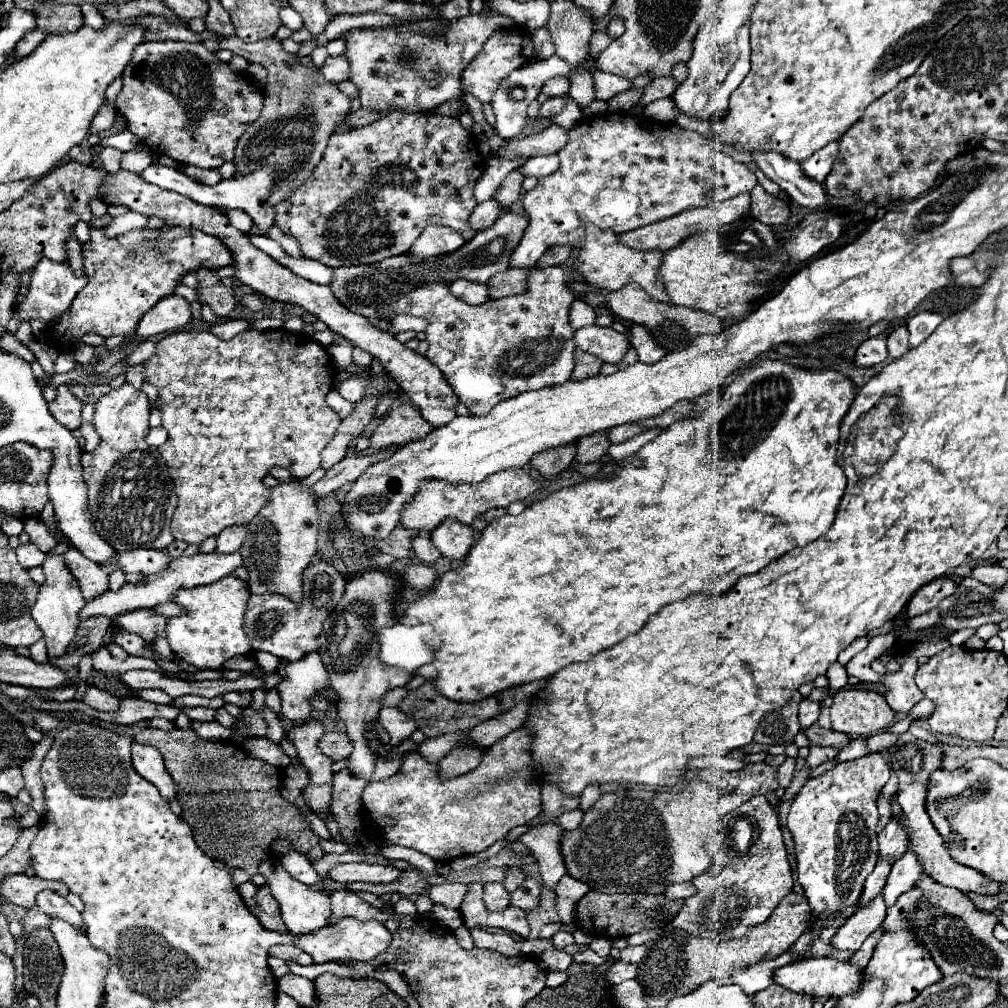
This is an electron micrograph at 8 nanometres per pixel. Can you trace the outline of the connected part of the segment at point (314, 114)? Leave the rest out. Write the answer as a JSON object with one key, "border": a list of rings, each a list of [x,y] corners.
{"border":[[[153,16],[143,18],[145,26],[144,41],[163,40],[219,40],[219,48],[227,48],[233,54],[243,56],[249,62],[263,64],[269,72],[267,86],[265,86],[265,106],[255,124],[247,128],[247,132],[239,138],[237,150],[235,150],[235,168],[237,176],[243,176],[247,172],[253,172],[261,166],[279,168],[283,176],[279,176],[279,188],[275,188],[275,196],[271,196],[271,204],[279,204],[285,200],[295,188],[299,188],[313,172],[315,164],[319,164],[323,150],[327,148],[329,136],[335,132],[335,124],[343,120],[343,114],[349,112],[349,96],[345,96],[335,84],[323,80],[321,70],[311,62],[311,58],[293,56],[283,50],[281,42],[277,38],[259,40],[255,44],[245,44],[243,40],[235,38],[221,38],[211,32],[193,34],[191,28],[183,24],[163,24],[161,20],[155,20]]]}

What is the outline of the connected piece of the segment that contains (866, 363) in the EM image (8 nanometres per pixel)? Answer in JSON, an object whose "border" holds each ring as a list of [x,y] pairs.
{"border":[[[885,334],[867,338],[855,352],[855,368],[871,368],[875,364],[881,364],[887,358],[887,344]]]}

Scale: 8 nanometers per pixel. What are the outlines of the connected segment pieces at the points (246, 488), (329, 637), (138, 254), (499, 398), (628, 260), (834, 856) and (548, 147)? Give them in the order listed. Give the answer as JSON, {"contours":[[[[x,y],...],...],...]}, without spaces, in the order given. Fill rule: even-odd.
{"contours":[[[[191,330],[191,332],[175,332],[175,334],[161,338],[161,340],[157,340],[155,348],[157,348],[155,354],[151,358],[147,358],[143,362],[143,366],[145,366],[145,382],[151,382],[159,390],[157,406],[159,406],[159,412],[163,418],[163,428],[169,434],[169,440],[163,446],[159,446],[159,454],[163,456],[163,460],[169,468],[169,476],[173,480],[175,494],[177,494],[177,508],[175,508],[173,520],[171,520],[171,532],[173,532],[175,540],[183,540],[187,544],[199,546],[203,540],[207,540],[211,536],[219,536],[225,528],[241,526],[241,524],[247,524],[251,518],[255,518],[257,512],[269,502],[271,490],[269,490],[269,486],[263,484],[263,478],[269,474],[269,470],[273,466],[287,468],[297,478],[307,478],[313,470],[317,470],[321,466],[321,450],[331,442],[331,438],[335,436],[337,426],[341,422],[339,416],[325,402],[325,396],[329,394],[329,390],[335,382],[337,370],[335,370],[335,362],[325,352],[327,348],[317,344],[309,334],[283,332],[283,330],[265,330],[265,332],[247,330],[247,332],[237,334],[231,340],[221,340],[221,338],[213,336],[209,330]]],[[[381,570],[365,572],[349,580],[341,602],[335,606],[331,616],[325,620],[319,636],[319,656],[329,672],[331,688],[339,696],[339,720],[345,724],[345,734],[353,744],[349,756],[351,774],[365,778],[367,782],[387,780],[397,774],[403,760],[397,760],[391,746],[391,738],[383,728],[379,728],[379,698],[397,686],[405,686],[411,680],[401,668],[387,666],[377,656],[377,632],[385,626],[395,624],[393,598],[399,588],[399,580]]],[[[95,228],[91,230],[91,242],[83,246],[83,258],[89,284],[75,296],[71,308],[53,328],[55,336],[63,336],[63,350],[71,350],[79,344],[87,332],[103,338],[121,334],[125,336],[125,346],[131,344],[143,314],[161,298],[169,296],[185,272],[193,272],[199,266],[217,270],[233,264],[231,250],[219,238],[201,230],[179,228],[141,228],[117,238],[105,238],[103,230]]],[[[561,266],[533,268],[527,278],[527,292],[521,296],[507,296],[499,300],[489,300],[481,306],[471,306],[457,296],[451,294],[447,282],[427,282],[417,286],[415,290],[401,296],[391,308],[379,308],[383,318],[393,318],[397,314],[419,316],[425,318],[427,324],[427,342],[429,350],[425,358],[429,358],[451,384],[453,392],[459,400],[469,408],[475,416],[485,416],[491,408],[511,396],[529,390],[541,390],[547,386],[559,386],[571,378],[575,364],[575,342],[573,328],[569,324],[569,308],[575,300],[569,290],[569,282],[573,280],[573,270],[565,270]]],[[[585,224],[585,240],[577,248],[575,270],[591,286],[597,286],[597,288],[603,288],[603,290],[619,290],[621,286],[627,286],[631,282],[635,282],[645,292],[649,292],[655,300],[669,302],[658,270],[662,262],[662,256],[663,252],[659,249],[645,250],[645,252],[634,250],[625,246],[625,244],[621,244],[613,230],[601,230],[601,228],[595,228],[595,224]]],[[[867,754],[859,760],[841,762],[823,776],[809,778],[795,800],[787,816],[787,828],[795,840],[795,856],[799,866],[799,884],[805,890],[811,908],[811,924],[799,936],[799,940],[789,948],[799,960],[831,956],[839,962],[851,960],[853,952],[839,952],[831,946],[831,938],[847,922],[847,916],[855,912],[859,904],[863,884],[873,872],[879,860],[877,842],[877,796],[891,776],[887,760],[879,754]],[[841,912],[829,928],[823,926],[829,914]]],[[[549,124],[539,134],[505,142],[505,148],[497,156],[513,160],[521,156],[529,158],[539,154],[557,154],[565,144],[567,144],[567,132],[559,124]]]]}

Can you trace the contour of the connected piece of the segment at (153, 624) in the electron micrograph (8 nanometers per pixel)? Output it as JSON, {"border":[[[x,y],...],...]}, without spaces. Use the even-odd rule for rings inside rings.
{"border":[[[155,608],[129,610],[125,614],[111,618],[111,624],[109,624],[109,630],[107,630],[107,636],[105,636],[105,644],[113,644],[113,632],[115,630],[125,630],[125,632],[137,634],[145,642],[153,644],[157,636],[165,636],[167,622],[169,622],[169,618],[157,616]]]}

